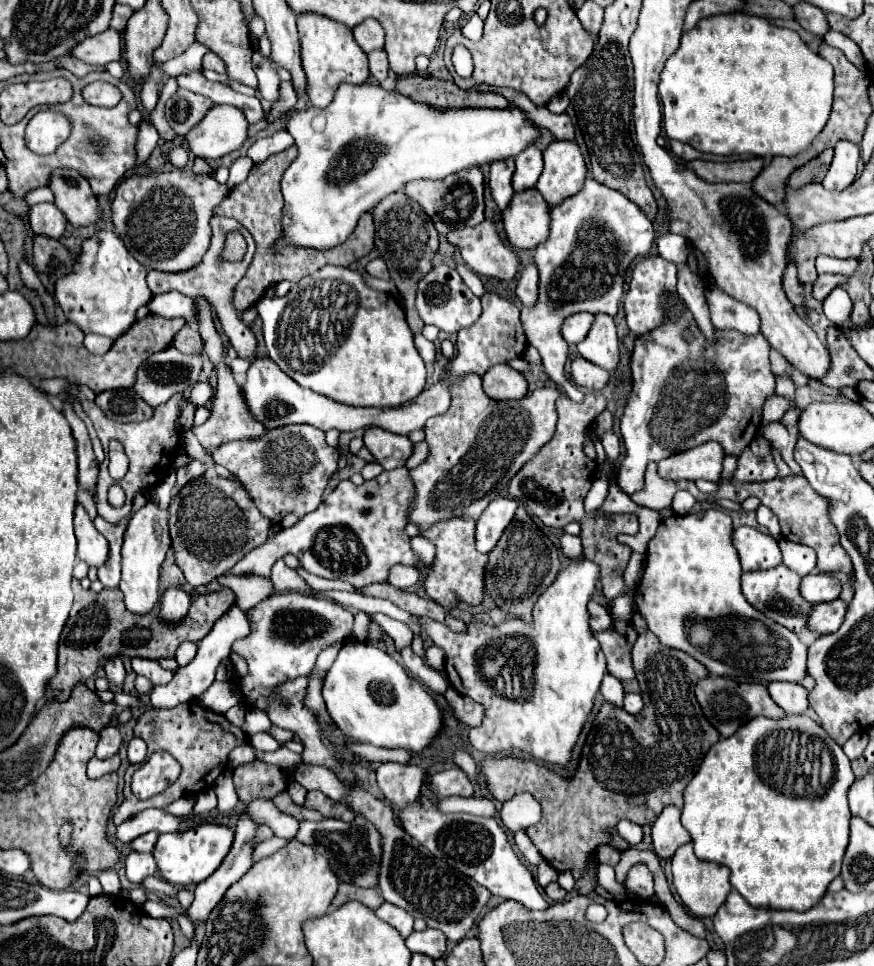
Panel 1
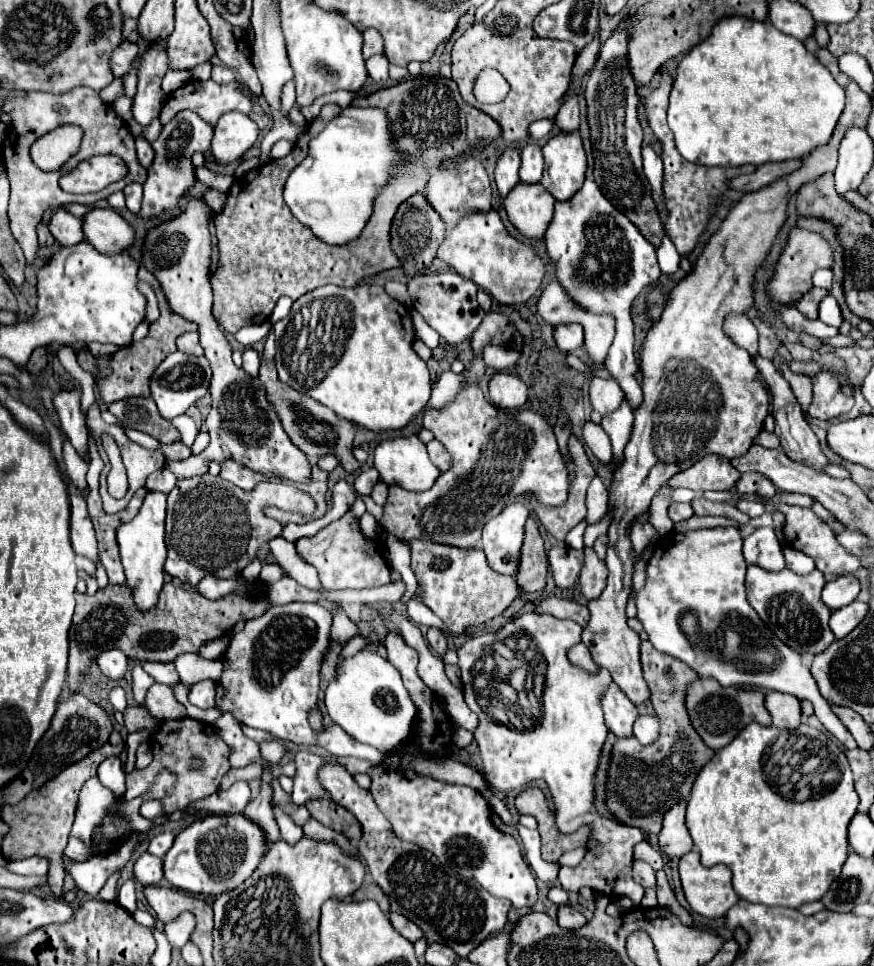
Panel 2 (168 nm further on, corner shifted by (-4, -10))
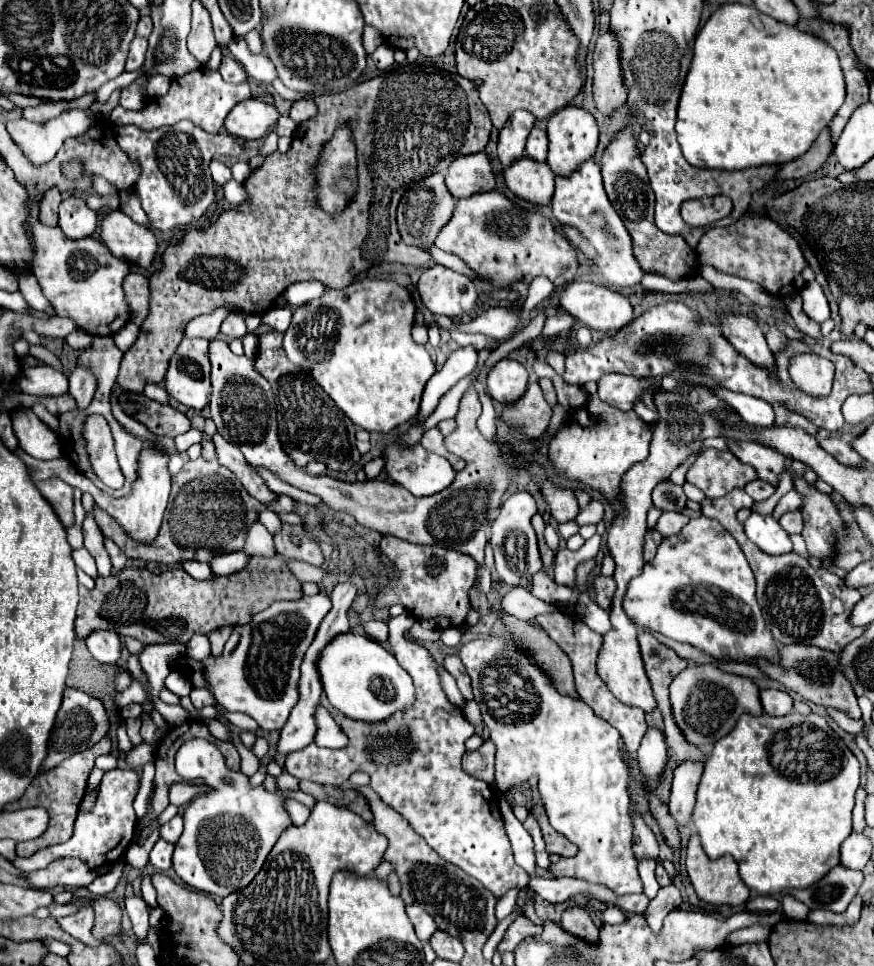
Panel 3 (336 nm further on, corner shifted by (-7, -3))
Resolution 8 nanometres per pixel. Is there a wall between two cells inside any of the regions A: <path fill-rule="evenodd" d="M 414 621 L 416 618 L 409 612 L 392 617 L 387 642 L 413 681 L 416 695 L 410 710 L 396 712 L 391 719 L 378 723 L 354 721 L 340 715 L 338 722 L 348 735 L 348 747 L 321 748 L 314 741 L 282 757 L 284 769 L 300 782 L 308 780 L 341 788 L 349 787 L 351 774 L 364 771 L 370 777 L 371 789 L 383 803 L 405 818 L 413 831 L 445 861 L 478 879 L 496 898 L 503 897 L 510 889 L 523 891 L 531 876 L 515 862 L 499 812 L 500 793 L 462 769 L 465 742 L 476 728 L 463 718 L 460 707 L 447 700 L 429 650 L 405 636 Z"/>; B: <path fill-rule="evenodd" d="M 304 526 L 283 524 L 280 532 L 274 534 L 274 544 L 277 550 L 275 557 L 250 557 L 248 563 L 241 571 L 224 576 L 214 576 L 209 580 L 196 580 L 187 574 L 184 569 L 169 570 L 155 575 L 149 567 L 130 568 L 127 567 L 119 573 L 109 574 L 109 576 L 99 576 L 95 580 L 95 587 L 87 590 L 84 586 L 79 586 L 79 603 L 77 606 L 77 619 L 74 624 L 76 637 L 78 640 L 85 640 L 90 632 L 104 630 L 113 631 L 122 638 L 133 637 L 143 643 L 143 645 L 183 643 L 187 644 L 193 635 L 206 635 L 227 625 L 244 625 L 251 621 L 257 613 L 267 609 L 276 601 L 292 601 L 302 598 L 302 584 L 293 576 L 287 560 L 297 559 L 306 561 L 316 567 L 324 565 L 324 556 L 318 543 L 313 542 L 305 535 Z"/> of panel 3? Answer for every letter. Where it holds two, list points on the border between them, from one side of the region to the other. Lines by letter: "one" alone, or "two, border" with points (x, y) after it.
A: one
B: one

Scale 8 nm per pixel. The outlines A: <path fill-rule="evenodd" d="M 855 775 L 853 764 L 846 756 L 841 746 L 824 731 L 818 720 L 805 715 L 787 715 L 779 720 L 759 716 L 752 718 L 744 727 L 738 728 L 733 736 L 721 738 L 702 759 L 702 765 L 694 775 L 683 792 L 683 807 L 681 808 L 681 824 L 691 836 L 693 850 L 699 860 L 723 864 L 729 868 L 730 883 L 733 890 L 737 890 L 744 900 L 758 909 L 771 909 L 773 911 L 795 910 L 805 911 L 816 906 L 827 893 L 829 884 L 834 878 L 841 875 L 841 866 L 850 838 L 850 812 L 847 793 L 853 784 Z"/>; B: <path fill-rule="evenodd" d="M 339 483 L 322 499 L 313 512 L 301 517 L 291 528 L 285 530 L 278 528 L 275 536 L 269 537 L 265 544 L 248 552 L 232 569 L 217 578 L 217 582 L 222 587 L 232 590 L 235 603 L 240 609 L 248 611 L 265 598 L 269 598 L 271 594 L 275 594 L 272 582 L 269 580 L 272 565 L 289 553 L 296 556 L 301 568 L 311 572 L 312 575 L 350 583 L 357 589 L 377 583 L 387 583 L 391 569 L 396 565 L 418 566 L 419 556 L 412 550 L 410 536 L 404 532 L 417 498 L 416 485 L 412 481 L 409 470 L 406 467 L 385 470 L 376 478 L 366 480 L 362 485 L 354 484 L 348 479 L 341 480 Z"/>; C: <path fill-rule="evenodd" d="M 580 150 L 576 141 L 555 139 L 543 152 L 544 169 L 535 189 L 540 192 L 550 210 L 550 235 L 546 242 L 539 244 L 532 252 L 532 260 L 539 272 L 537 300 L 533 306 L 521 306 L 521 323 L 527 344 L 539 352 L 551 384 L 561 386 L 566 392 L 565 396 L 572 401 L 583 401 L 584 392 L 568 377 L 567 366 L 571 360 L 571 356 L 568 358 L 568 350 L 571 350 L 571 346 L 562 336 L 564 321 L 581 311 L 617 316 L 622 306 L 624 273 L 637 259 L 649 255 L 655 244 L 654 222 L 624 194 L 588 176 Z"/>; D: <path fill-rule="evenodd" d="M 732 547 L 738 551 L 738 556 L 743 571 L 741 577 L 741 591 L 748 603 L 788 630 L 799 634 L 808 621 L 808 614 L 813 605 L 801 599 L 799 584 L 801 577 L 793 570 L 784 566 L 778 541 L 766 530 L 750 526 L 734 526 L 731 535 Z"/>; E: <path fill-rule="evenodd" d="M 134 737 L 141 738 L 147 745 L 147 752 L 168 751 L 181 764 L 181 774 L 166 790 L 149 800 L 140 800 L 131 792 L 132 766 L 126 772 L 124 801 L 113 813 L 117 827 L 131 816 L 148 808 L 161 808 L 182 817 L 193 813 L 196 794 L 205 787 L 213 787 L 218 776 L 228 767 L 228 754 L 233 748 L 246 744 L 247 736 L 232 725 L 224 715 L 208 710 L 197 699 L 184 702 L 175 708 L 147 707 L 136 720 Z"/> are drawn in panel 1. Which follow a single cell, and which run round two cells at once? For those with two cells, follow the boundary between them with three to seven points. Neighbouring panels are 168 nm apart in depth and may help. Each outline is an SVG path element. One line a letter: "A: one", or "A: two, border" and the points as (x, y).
A: one
B: two, border (226, 573), (232, 575), (260, 575), (268, 578)
C: two, border (588, 176), (578, 191), (550, 210)
D: two, border (783, 563), (767, 569), (743, 573)
E: two, border (195, 794), (181, 795), (164, 808)

